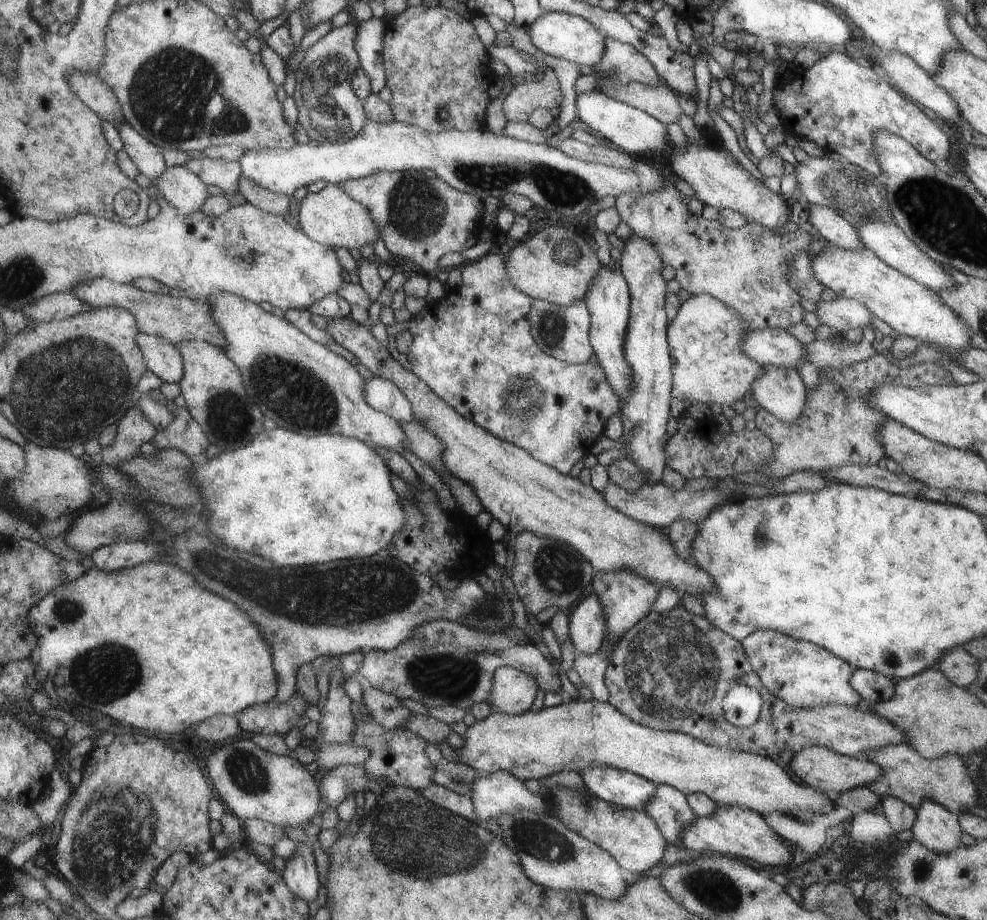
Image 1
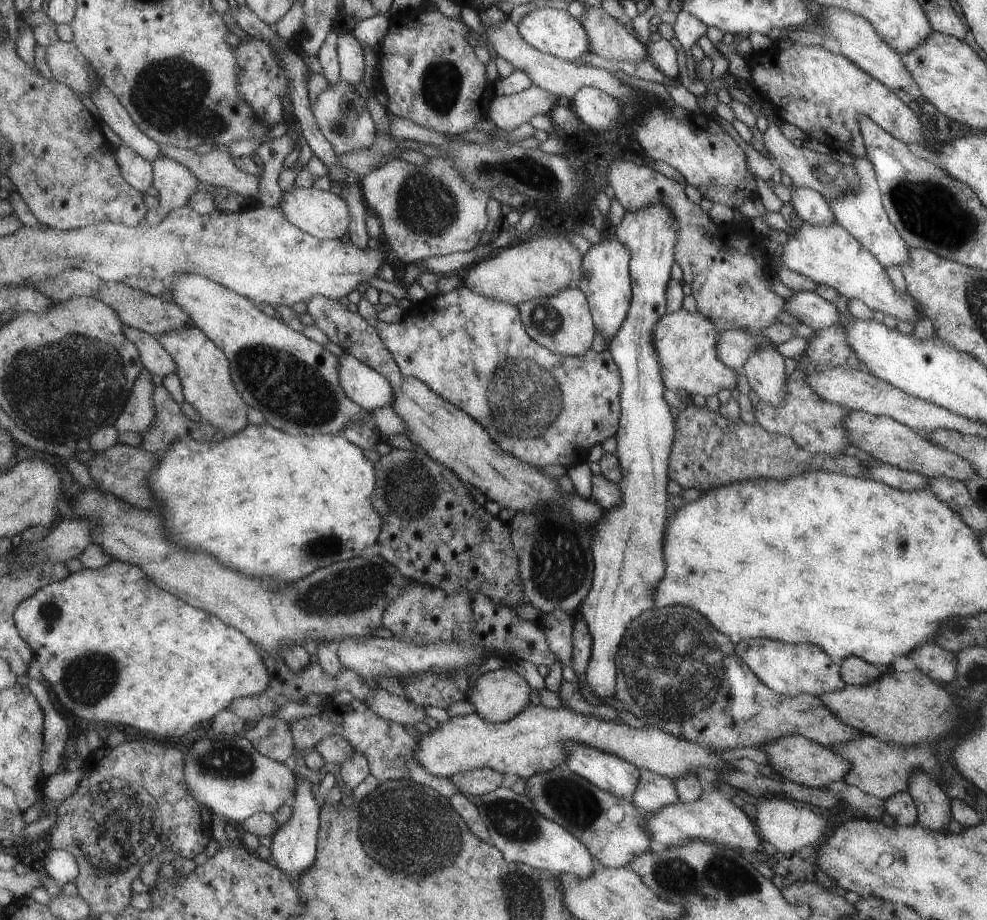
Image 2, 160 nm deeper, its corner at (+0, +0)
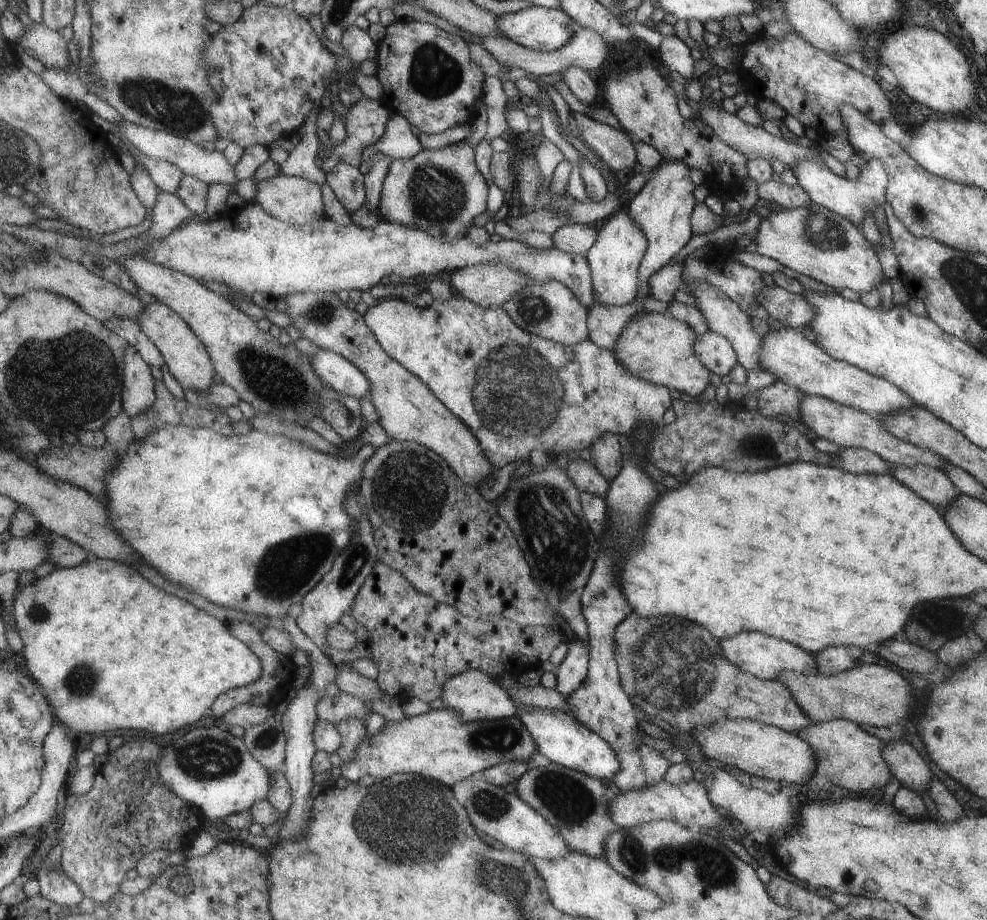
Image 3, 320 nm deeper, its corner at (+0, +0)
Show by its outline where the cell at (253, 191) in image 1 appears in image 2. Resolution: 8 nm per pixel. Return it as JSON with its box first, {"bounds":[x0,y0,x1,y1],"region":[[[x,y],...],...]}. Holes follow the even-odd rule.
{"bounds":[160,145,259,199],"region":[[[160,145],[162,154],[193,171],[209,186],[224,186],[232,194],[252,199],[259,192],[259,177],[243,172],[234,158],[225,151],[213,149],[199,154],[195,149],[181,148],[175,145]]]}

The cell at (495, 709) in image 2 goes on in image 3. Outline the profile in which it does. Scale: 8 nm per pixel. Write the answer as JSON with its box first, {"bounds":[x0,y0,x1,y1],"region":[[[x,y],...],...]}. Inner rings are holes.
{"bounds":[441,669,519,723],"region":[[[471,669],[449,678],[445,683],[441,699],[444,706],[455,709],[466,723],[509,718],[517,715],[519,708],[519,703],[503,686],[503,680],[494,679],[479,669]]]}

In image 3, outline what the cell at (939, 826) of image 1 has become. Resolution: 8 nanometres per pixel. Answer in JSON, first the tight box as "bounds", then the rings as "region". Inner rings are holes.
{"bounds":[881,740,931,790],"region":[[[905,740],[884,742],[881,753],[889,772],[902,786],[911,787],[913,790],[926,790],[931,772],[923,758]]]}

